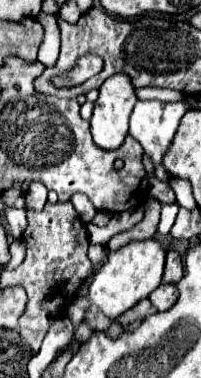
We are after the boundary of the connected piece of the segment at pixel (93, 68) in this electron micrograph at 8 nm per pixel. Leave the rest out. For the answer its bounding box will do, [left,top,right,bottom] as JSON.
[54,54,102,86]

